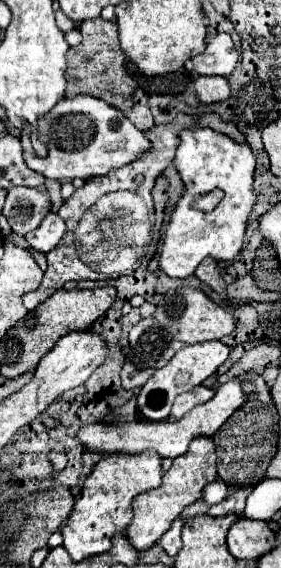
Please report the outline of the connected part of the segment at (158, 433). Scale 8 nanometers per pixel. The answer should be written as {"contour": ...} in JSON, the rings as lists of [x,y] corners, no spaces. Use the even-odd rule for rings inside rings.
{"contour":[[[231,379],[225,385],[221,385],[215,393],[213,399],[207,403],[201,403],[193,407],[181,421],[133,421],[133,423],[123,423],[123,425],[105,425],[105,423],[95,423],[87,425],[79,431],[77,439],[89,449],[89,451],[99,451],[99,453],[143,453],[143,451],[157,451],[161,457],[175,459],[187,451],[187,445],[199,437],[213,437],[215,431],[249,399],[251,393],[247,393],[241,387],[239,379]]]}

